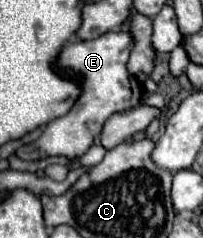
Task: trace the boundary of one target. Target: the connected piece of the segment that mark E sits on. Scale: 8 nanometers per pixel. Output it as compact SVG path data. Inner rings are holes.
M106 32L96 40L66 44L60 50L52 68L68 78L78 80L80 96L66 116L48 122L40 138L34 144L20 146L16 150L16 156L22 160L40 160L48 156L78 158L86 154L86 150L92 146L96 134L100 134L102 124L106 122L108 116L140 104L144 86L126 72L126 62L128 62L132 44L134 40L128 32Z

